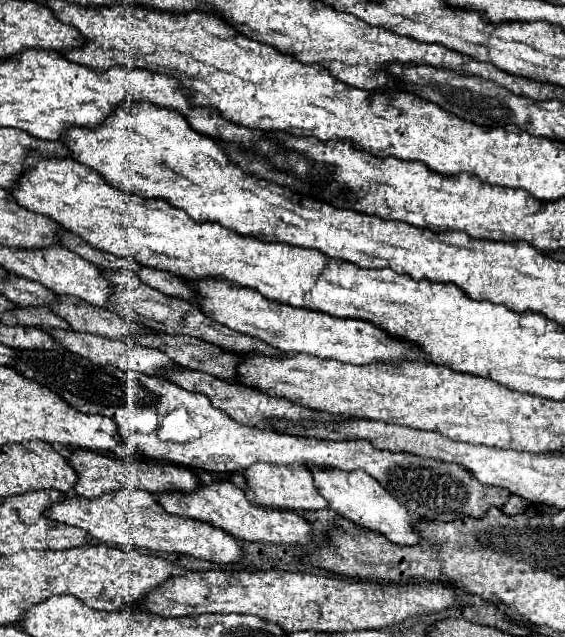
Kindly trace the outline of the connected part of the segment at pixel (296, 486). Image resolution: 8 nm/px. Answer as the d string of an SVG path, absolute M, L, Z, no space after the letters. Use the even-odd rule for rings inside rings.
M252 465L244 471L248 487L256 493L256 501L262 507L282 509L282 511L316 511L328 509L328 501L318 493L312 473L302 465Z

